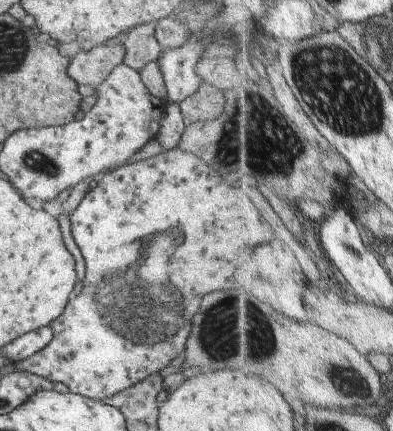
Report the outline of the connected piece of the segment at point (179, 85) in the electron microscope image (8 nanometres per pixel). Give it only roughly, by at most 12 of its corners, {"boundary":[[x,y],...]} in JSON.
{"boundary":[[197,43],[162,50],[164,106],[181,104],[202,80]]}

